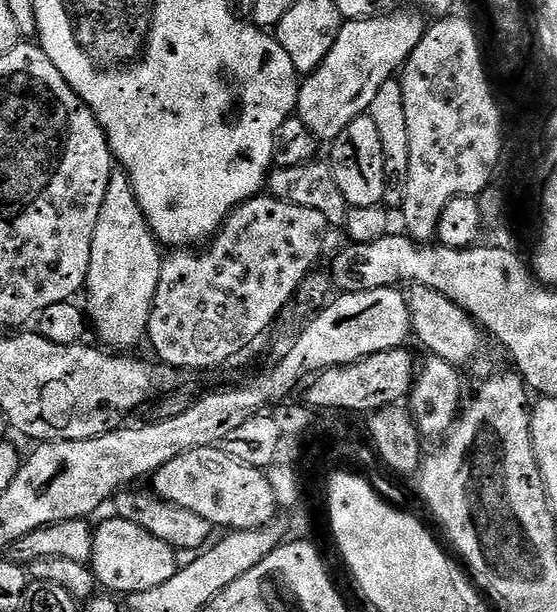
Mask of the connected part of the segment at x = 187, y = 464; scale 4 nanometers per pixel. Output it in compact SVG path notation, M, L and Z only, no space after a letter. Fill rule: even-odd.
M219 446L193 448L177 456L177 460L169 460L165 468L154 474L154 482L153 490L159 497L175 506L189 508L189 512L197 512L215 528L252 530L276 521L277 505L266 473L260 467L238 462Z

